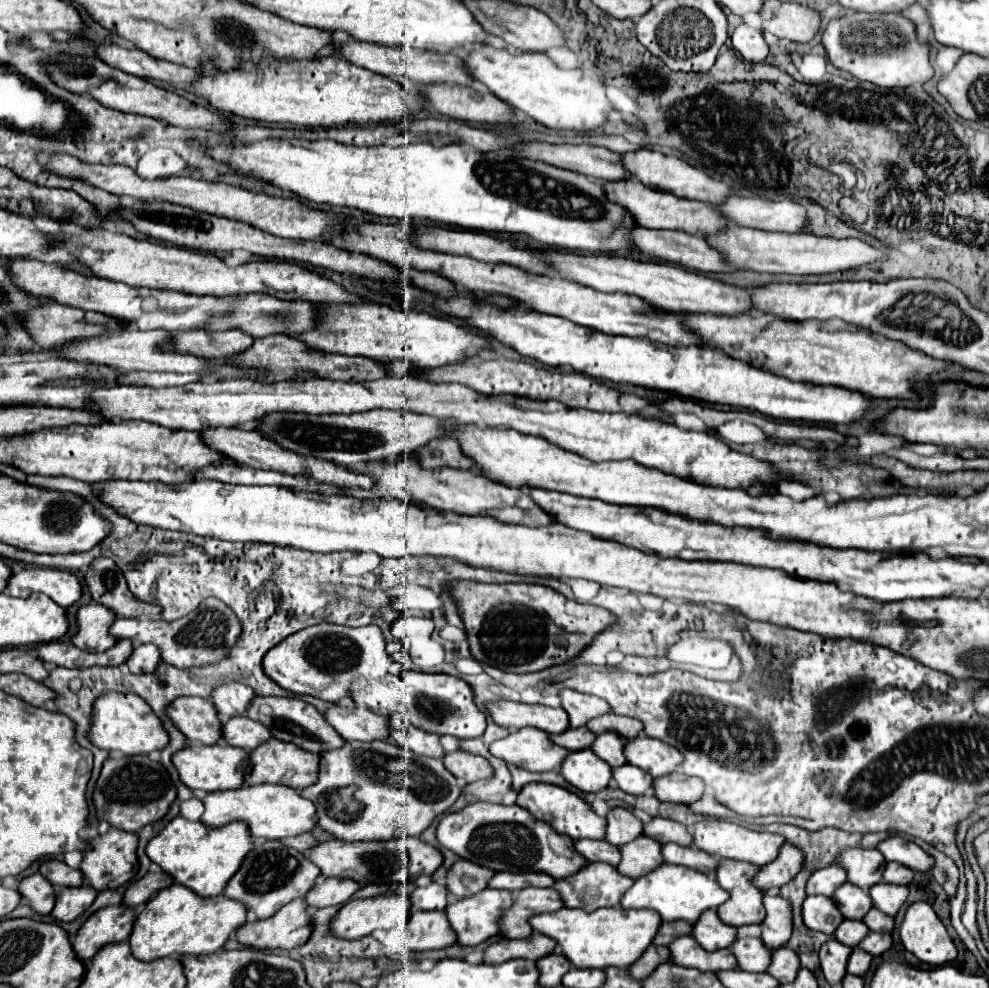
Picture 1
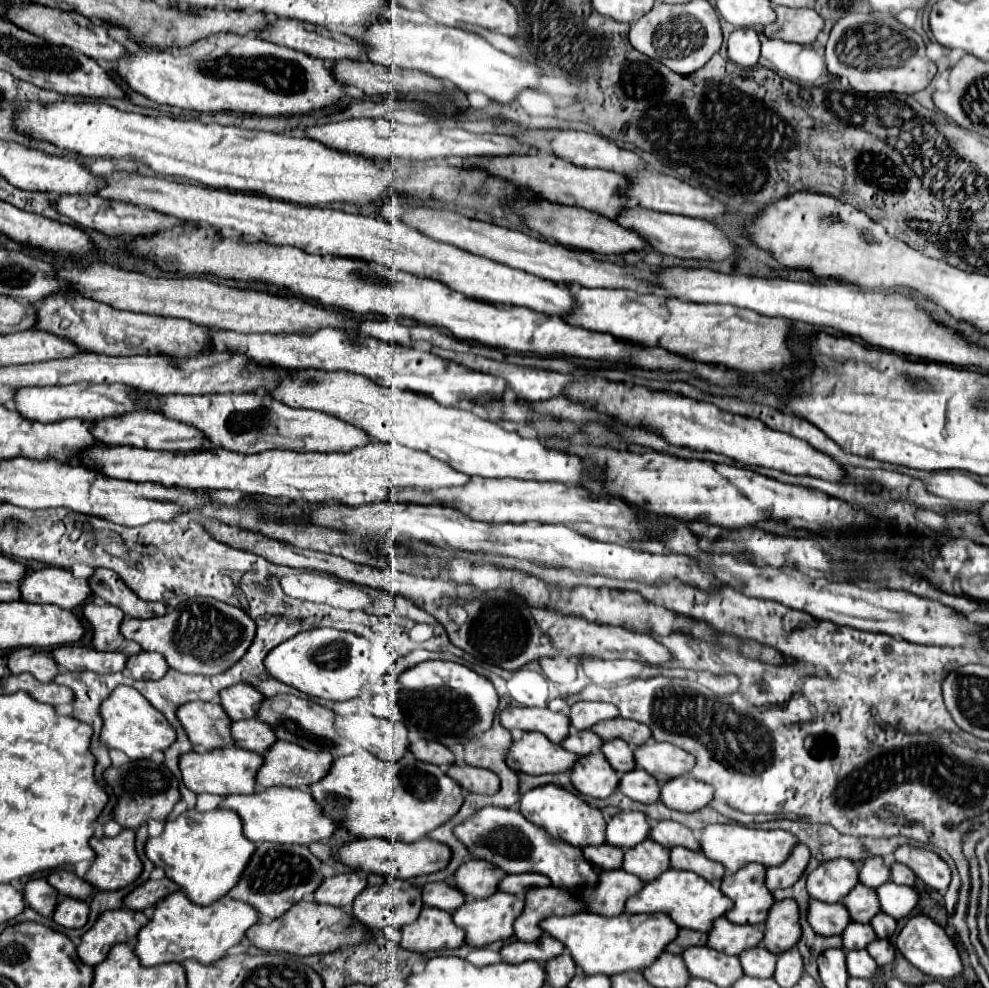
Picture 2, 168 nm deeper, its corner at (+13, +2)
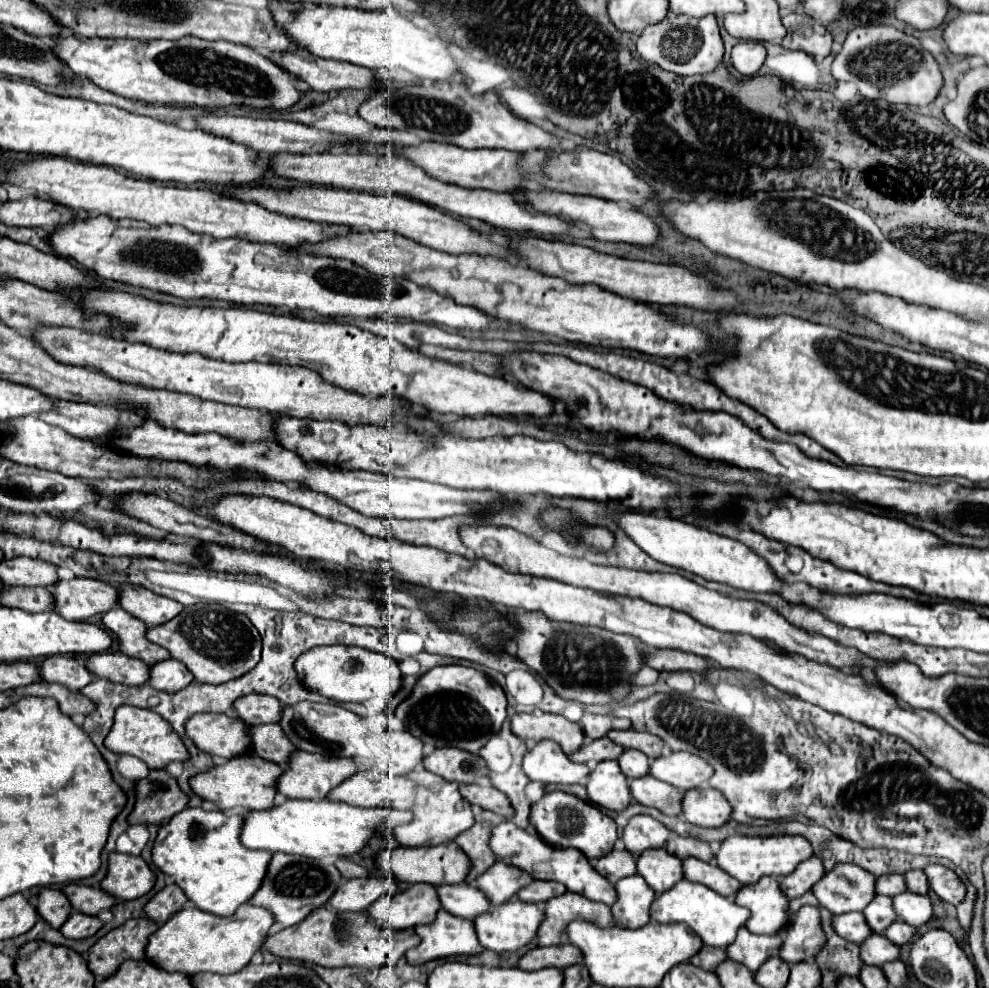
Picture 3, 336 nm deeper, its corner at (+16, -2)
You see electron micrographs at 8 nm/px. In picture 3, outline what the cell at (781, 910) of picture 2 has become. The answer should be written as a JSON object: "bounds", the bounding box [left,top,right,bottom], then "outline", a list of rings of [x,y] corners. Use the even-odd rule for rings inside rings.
{"bounds":[778,906,826,964],"outline":[[[804,906],[786,932],[788,938],[784,940],[778,956],[788,964],[814,960],[826,944],[826,934],[820,924],[820,910],[816,906]]]}

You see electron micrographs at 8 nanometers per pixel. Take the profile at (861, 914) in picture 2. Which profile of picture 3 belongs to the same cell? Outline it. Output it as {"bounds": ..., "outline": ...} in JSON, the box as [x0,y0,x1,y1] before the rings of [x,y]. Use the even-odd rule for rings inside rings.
{"bounds":[864,896,898,934],"outline":[[[876,896],[876,900],[872,900],[872,904],[868,904],[868,908],[864,910],[864,916],[876,934],[884,934],[886,928],[898,920],[892,898],[888,896]]]}

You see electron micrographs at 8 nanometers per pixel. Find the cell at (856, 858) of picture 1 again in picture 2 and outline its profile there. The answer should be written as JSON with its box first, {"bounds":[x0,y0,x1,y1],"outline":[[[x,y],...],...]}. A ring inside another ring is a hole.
{"bounds":[859,856,889,888],"outline":[[[869,856],[859,866],[859,882],[871,888],[885,884],[889,880],[889,870],[881,856]]]}

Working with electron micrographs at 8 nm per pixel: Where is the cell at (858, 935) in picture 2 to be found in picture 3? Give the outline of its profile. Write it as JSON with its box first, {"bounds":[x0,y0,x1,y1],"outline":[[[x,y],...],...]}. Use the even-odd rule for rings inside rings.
{"bounds":[860,936,900,966],"outline":[[[872,936],[860,944],[860,956],[868,966],[882,966],[900,960],[900,948],[892,944],[886,936]]]}

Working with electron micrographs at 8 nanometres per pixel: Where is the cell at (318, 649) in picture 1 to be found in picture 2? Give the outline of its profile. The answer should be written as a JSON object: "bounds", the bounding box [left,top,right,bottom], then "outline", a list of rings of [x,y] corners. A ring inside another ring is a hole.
{"bounds":[263,628,377,700],"outline":[[[313,628],[275,646],[263,660],[265,670],[279,682],[321,700],[351,700],[361,694],[369,674],[377,668],[371,658],[369,640],[335,628]]]}

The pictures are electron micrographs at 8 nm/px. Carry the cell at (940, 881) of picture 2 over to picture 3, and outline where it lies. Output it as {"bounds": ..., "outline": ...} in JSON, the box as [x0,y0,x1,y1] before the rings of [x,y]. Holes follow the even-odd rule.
{"bounds":[924,864,966,904],"outline":[[[930,864],[928,868],[924,868],[924,872],[928,874],[930,880],[930,888],[948,904],[962,904],[966,898],[966,886],[964,882],[958,878],[958,874],[946,866],[940,864]]]}

